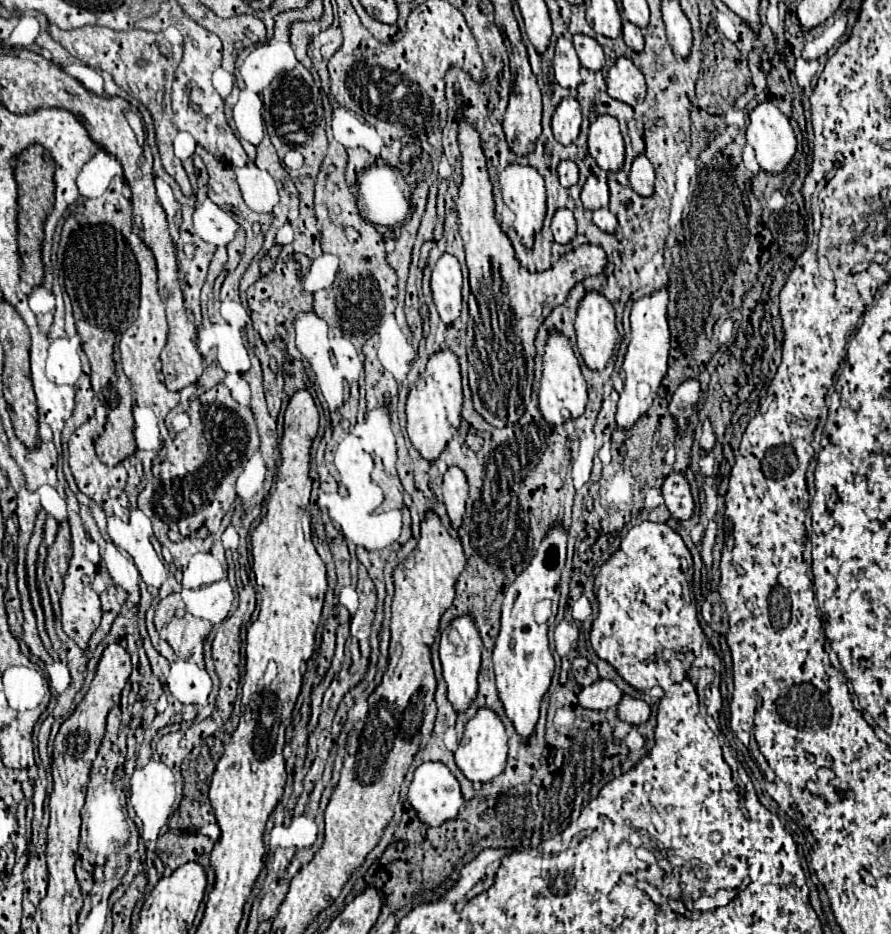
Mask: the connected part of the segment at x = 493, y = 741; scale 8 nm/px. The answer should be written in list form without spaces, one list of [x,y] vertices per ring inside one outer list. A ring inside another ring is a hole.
[[[480,707],[478,713],[466,723],[466,731],[464,737],[460,739],[458,749],[454,751],[454,763],[458,765],[458,769],[464,773],[464,777],[472,783],[488,783],[494,777],[498,777],[504,767],[506,767],[506,753],[508,753],[508,745],[506,745],[508,737],[504,731],[502,721],[496,717],[496,713],[488,707]]]

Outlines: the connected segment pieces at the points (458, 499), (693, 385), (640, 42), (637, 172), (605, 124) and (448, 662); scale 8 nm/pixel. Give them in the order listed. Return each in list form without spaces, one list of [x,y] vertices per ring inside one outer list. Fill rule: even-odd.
[[[450,467],[444,475],[444,505],[454,529],[462,525],[464,505],[468,499],[468,481],[458,467]]]
[[[686,379],[672,395],[668,403],[670,415],[678,423],[678,431],[682,433],[690,421],[690,415],[696,409],[696,403],[700,399],[700,381],[698,379]]]
[[[624,23],[624,27],[622,27],[622,37],[624,37],[624,43],[626,43],[632,51],[640,53],[640,51],[644,49],[644,37],[642,37],[642,29],[640,29],[640,27],[636,27],[636,25],[632,25],[632,23]]]
[[[638,155],[634,159],[630,171],[630,185],[642,197],[650,197],[654,193],[654,167],[646,155]]]
[[[598,115],[588,131],[588,151],[604,171],[618,171],[624,165],[624,139],[618,121],[610,115]]]
[[[464,615],[462,619],[454,619],[450,627],[442,633],[442,643],[440,643],[440,661],[442,661],[442,677],[446,681],[448,689],[448,701],[452,703],[454,711],[466,711],[472,701],[476,699],[478,693],[478,669],[480,669],[480,653],[482,651],[482,639],[478,635],[478,629],[474,627],[474,619],[470,615]],[[450,633],[456,633],[456,639],[450,639]]]

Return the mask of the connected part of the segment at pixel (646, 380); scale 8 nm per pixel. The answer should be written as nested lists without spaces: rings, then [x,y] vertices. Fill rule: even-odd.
[[[660,289],[652,295],[646,295],[638,299],[632,305],[630,311],[630,323],[632,323],[632,339],[628,343],[628,351],[624,357],[624,393],[620,395],[618,401],[618,411],[616,411],[616,427],[626,431],[630,429],[640,415],[648,411],[652,405],[656,391],[660,387],[662,377],[666,375],[666,363],[668,363],[668,349],[670,349],[670,331],[668,331],[668,319],[666,319],[666,305],[668,305],[668,291]]]

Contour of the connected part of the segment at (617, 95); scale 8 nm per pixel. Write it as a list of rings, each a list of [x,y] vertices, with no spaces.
[[[620,57],[616,65],[608,71],[606,85],[608,85],[608,95],[616,101],[622,101],[628,105],[638,105],[644,101],[644,95],[646,95],[644,75],[626,57]]]

